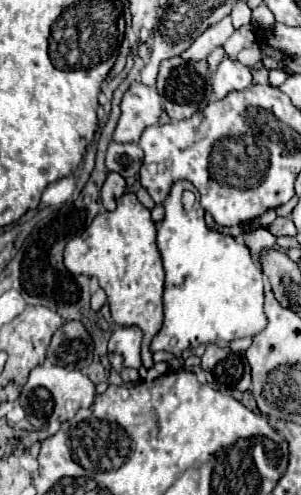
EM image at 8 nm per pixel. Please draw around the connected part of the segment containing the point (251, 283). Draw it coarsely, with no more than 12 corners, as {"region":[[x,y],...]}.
{"region":[[183,213],[155,223],[167,277],[151,351],[181,355],[267,325],[245,243]]}

